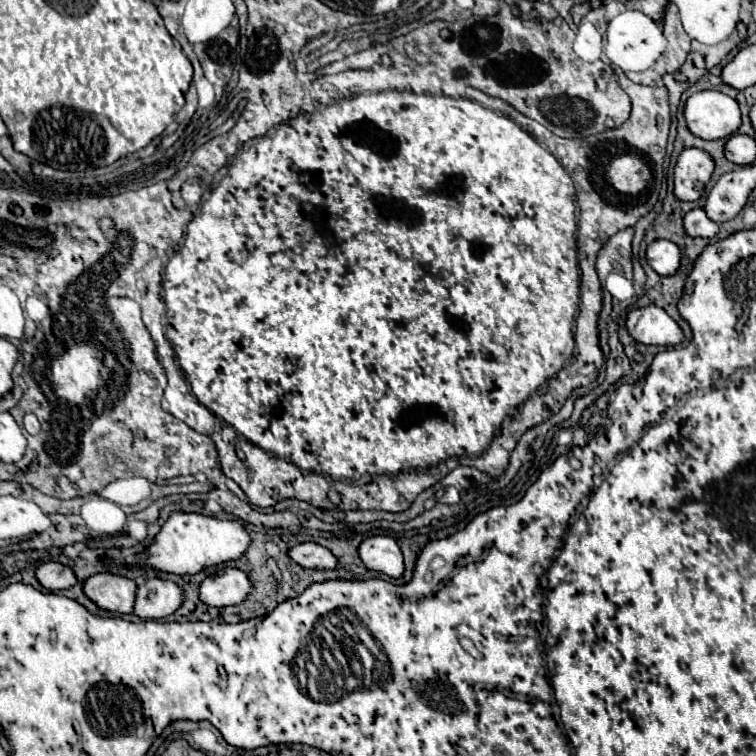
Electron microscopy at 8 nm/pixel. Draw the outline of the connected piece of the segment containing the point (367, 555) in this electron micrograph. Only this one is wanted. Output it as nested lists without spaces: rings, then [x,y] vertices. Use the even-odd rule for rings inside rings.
[[[386,535],[368,537],[360,543],[358,553],[362,563],[372,571],[386,573],[388,577],[394,577],[394,579],[402,577],[404,573],[402,551],[392,537],[386,537]]]

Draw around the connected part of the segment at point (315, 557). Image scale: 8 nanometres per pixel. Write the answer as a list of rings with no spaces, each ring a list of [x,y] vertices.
[[[298,543],[288,549],[288,555],[292,561],[296,561],[300,567],[306,569],[334,569],[336,557],[318,543]]]

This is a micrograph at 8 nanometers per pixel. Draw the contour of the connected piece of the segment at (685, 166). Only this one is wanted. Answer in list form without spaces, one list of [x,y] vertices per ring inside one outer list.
[[[684,149],[674,167],[674,195],[678,201],[698,201],[714,171],[712,157],[702,149]]]

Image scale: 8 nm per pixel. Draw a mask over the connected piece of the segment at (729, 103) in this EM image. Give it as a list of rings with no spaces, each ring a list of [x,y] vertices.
[[[714,89],[690,95],[684,107],[684,117],[692,135],[706,141],[728,137],[742,123],[738,103]]]

